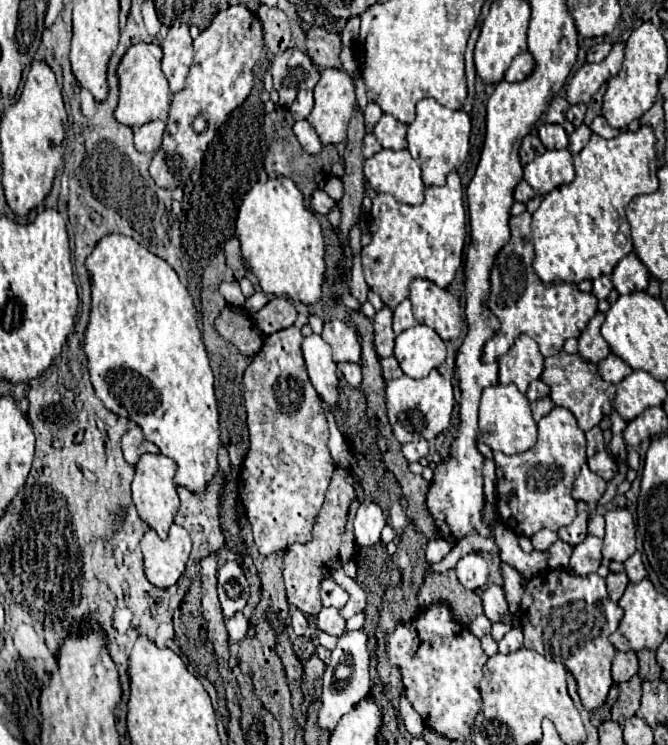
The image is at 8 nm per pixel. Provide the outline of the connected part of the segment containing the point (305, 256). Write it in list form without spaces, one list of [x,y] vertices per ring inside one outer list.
[[[278,176],[252,184],[238,206],[236,230],[242,258],[266,294],[286,296],[304,304],[320,300],[326,266],[324,238],[316,216],[306,208],[304,196],[294,180]]]

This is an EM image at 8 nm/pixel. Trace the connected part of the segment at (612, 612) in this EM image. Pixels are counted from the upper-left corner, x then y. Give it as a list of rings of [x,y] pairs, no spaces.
[[[548,568],[526,584],[526,592],[520,602],[520,614],[524,648],[564,662],[564,666],[576,678],[578,696],[586,710],[602,706],[612,686],[610,664],[616,654],[608,636],[622,620],[620,606],[608,598],[604,578],[598,574],[580,578],[568,570]]]

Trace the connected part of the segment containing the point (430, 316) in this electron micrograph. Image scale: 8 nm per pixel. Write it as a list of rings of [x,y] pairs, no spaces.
[[[418,278],[410,284],[410,302],[416,320],[434,328],[444,342],[462,334],[460,304],[448,290]]]

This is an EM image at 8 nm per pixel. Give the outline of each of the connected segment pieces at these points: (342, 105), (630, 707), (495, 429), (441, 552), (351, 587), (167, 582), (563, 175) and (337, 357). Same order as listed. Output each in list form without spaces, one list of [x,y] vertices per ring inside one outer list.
[[[336,68],[322,70],[320,82],[314,88],[314,108],[308,116],[308,122],[316,128],[322,144],[346,142],[346,130],[348,130],[354,104],[356,104],[356,94],[350,76],[344,70],[336,70]]]
[[[632,676],[628,682],[618,686],[620,696],[612,706],[612,720],[614,722],[624,724],[626,720],[630,720],[636,714],[636,710],[640,706],[640,692],[642,692],[640,684],[642,684],[642,680],[638,676]]]
[[[490,386],[482,392],[480,400],[480,440],[488,444],[494,452],[504,452],[508,456],[530,450],[536,444],[536,422],[532,418],[528,398],[516,390],[516,386]]]
[[[434,538],[430,544],[428,544],[428,548],[426,548],[426,562],[440,562],[450,550],[454,548],[454,544],[452,542],[448,542],[448,540],[442,540],[442,538]]]
[[[342,568],[336,570],[336,574],[332,574],[332,578],[334,578],[336,584],[340,584],[348,592],[348,602],[338,610],[340,616],[344,620],[348,620],[354,614],[362,612],[366,608],[366,594],[364,594],[364,590],[356,584],[354,579],[348,577]]]
[[[178,524],[170,526],[166,540],[160,540],[154,530],[148,530],[142,538],[144,572],[148,582],[156,588],[174,586],[184,572],[190,550],[192,542],[188,538],[188,532]]]
[[[546,150],[540,158],[524,166],[524,180],[540,196],[546,196],[562,184],[570,184],[574,180],[572,154],[568,150]]]
[[[342,320],[324,322],[322,338],[332,346],[334,362],[360,362],[360,340],[352,326]]]

